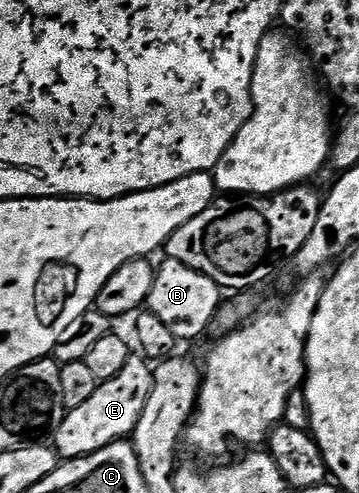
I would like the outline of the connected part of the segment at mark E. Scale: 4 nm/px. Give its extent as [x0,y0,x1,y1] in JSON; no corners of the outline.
[51,356,153,459]

